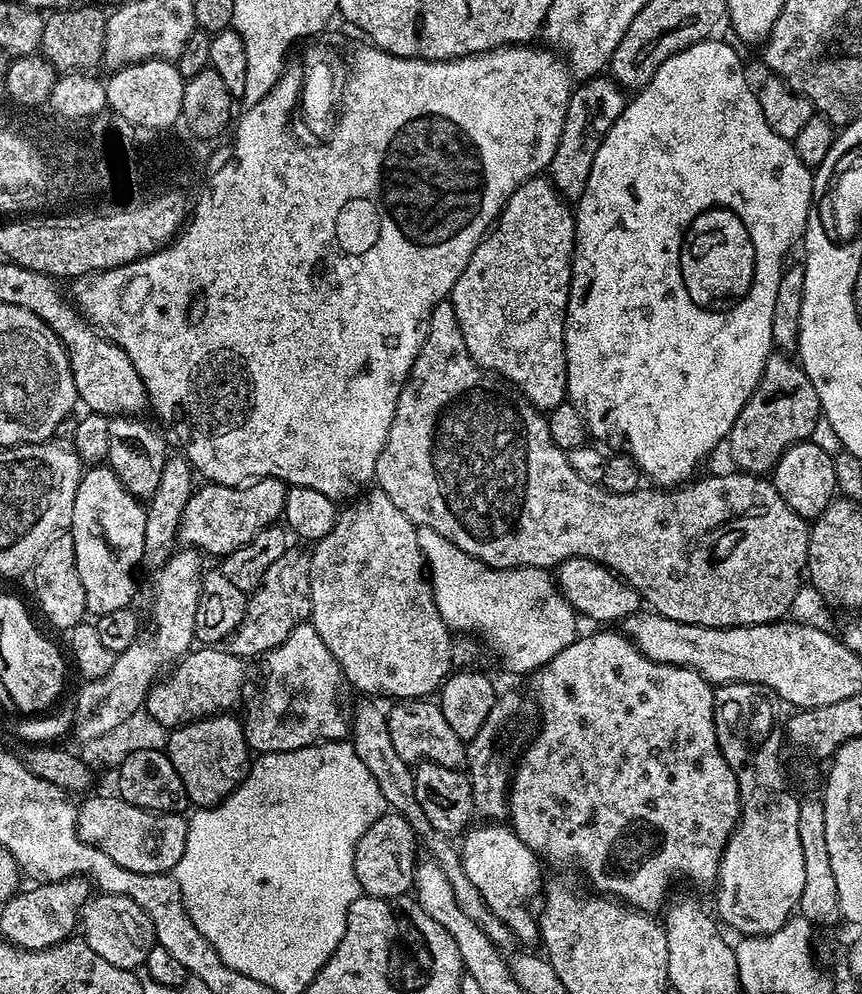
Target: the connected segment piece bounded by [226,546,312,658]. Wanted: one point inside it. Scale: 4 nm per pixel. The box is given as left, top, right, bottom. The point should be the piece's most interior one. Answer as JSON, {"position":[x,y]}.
{"position":[283,601]}

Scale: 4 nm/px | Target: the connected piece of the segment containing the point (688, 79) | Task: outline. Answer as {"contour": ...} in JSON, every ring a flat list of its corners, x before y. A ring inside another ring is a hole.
{"contour":[[716,39,700,40,696,44,689,46,686,50,682,50,678,54,666,58,666,62,662,62,662,66,658,66,654,78,650,78,648,85,645,88,639,89,633,95,636,96,633,100,631,97,625,103,624,112,618,118,618,122,614,122,614,126,610,126,610,134,606,134,602,146,598,146,598,154,594,154,594,166,590,166,590,178,586,182,586,190,574,208,576,218,576,249,572,252,572,281,568,287,568,308,564,311,564,349,566,350,566,370,568,371,567,399,578,410,578,414,582,414,589,433,601,445,607,446,609,449,612,447,612,450,615,450,617,453,629,456,640,467,641,473,647,479,649,476,652,479,649,481,656,486,683,485,693,475,691,472,719,444,721,447,727,441,729,430,734,426,734,422,738,418,742,406,746,406,750,394,758,386,758,382,762,378,762,370,766,366,769,356,773,355,772,323,774,322,774,302,778,298,780,273,786,264,784,255,791,250,792,243,795,240,797,243,801,239,804,229,808,227,809,215,814,208,814,192,812,196,813,169,805,165,801,158,799,158,795,152,793,141,782,138,778,134,774,134,774,130,770,130,770,122,766,122,766,118,762,114,759,95,754,91,754,88,748,85,748,80,744,77,744,64,740,61,739,54,730,45,723,44,722,41]]}

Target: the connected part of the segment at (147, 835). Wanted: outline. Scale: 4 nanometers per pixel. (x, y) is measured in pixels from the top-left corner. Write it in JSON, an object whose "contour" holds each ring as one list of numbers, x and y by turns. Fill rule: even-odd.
{"contour":[[119,794,92,796,79,801,76,810,78,838,114,858,118,866,131,872,158,876,175,869,178,858,186,844,188,821,175,812,151,812,126,802],[92,796,92,797,91,797]]}

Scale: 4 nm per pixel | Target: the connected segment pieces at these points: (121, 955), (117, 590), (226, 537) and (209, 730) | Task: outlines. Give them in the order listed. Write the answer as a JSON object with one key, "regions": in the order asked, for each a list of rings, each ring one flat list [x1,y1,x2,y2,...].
{"regions":[[[93,895,82,909,83,926,82,939,88,943,90,950,94,950,94,954,102,954,106,962,119,968,143,969,146,954,150,954,157,944,154,926,146,910,125,896]],[[92,466,81,475,78,494,74,498,74,514,70,534,74,538,74,558,78,566,78,578,82,578,82,590,86,590,86,606,93,617,110,614,110,610,122,610,133,603,136,596,136,563,144,558,146,538,146,508,118,482,112,469]],[[262,476,243,486,211,482,205,485,193,491,180,519,178,540,189,549,209,552,215,558,229,556,235,548,250,542,254,534,273,527,283,517,289,485,278,476]],[[232,714,206,716,202,720,193,720,190,724,182,724,167,733,166,751,170,762,174,762,174,770,178,770,178,778,182,778,182,786,186,786,189,801,196,808,212,808,225,800,231,792,248,776,250,767,250,749,244,737,244,726]]]}

